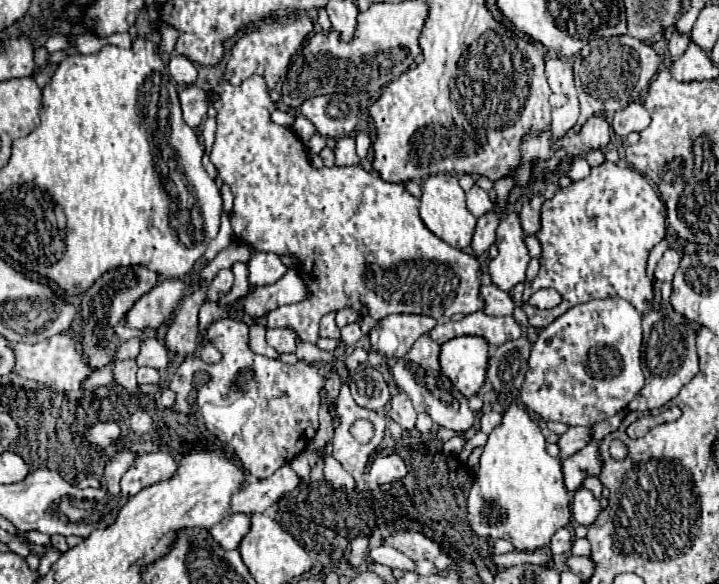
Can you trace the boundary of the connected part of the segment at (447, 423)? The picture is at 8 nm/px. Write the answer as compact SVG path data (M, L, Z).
M422 335L404 357L396 359L396 363L392 367L394 383L398 385L400 391L404 391L410 397L416 411L424 409L432 417L432 421L438 423L440 427L466 433L472 427L476 415L470 411L468 399L442 373L440 363L438 363L438 355L440 355L440 345L434 343L428 335Z

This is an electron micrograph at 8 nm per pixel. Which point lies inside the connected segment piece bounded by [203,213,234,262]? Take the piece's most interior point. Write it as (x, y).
(225, 236)

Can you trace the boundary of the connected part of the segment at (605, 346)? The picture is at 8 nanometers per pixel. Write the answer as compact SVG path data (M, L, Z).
M594 299L572 307L554 323L538 333L528 359L528 371L520 389L520 399L526 409L538 413L544 421L560 421L566 425L592 427L622 409L644 387L644 373L640 365L642 349L642 315L624 299Z

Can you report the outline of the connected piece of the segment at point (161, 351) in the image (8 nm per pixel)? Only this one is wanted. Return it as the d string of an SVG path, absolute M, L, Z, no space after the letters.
M146 339L140 347L140 355L138 355L136 363L140 367L146 365L146 367L154 367L154 369L164 369L168 365L168 349L158 339Z

